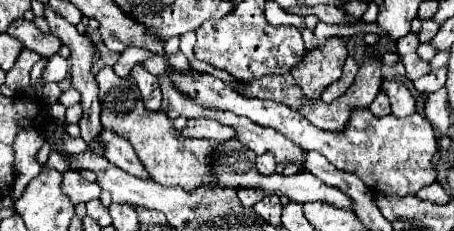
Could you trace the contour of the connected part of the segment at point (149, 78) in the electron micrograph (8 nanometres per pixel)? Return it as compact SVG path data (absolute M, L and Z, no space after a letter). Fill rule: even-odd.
M141 64L133 66L133 70L131 70L131 74L129 74L129 76L137 82L137 86L139 86L139 90L141 90L141 96L143 96L145 106L147 106L149 110L159 110L159 106L161 106L159 76L149 74Z

